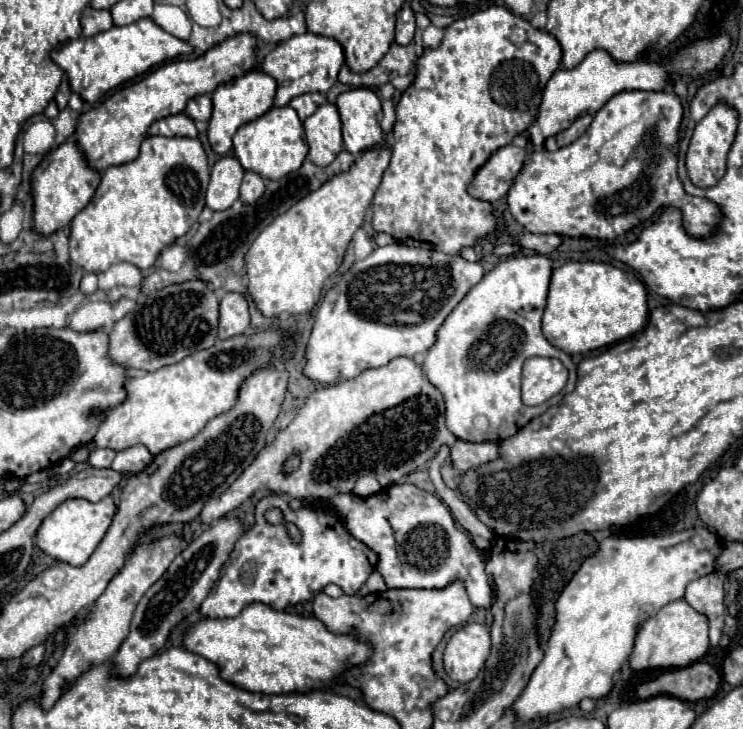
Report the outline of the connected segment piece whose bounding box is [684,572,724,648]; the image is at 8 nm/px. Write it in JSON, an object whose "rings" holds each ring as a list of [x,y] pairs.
{"rings":[[[712,572],[708,576],[702,576],[702,578],[694,580],[694,582],[690,582],[688,588],[686,588],[684,600],[692,608],[702,610],[708,616],[708,620],[710,620],[710,642],[716,648],[720,638],[722,638],[722,634],[724,634],[724,576],[720,572]]]}

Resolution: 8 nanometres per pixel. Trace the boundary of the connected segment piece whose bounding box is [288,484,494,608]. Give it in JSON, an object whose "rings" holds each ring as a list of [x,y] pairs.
{"rings":[[[396,484],[368,498],[360,498],[356,494],[338,494],[320,500],[290,498],[288,504],[292,510],[316,506],[338,512],[338,516],[342,516],[342,522],[346,524],[346,530],[354,538],[366,542],[366,546],[378,554],[376,570],[384,576],[388,588],[436,588],[448,586],[454,580],[464,580],[470,602],[474,606],[492,606],[494,590],[484,572],[484,560],[480,556],[472,556],[472,564],[466,564],[466,556],[474,546],[468,540],[466,532],[456,528],[456,522],[446,504],[430,492],[420,490],[412,484]]]}

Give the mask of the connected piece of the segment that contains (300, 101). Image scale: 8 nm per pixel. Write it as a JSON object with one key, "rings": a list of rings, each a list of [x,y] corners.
{"rings":[[[302,94],[302,96],[296,96],[290,106],[298,112],[300,120],[306,120],[310,114],[316,112],[318,106],[322,106],[326,102],[326,96],[324,94]]]}

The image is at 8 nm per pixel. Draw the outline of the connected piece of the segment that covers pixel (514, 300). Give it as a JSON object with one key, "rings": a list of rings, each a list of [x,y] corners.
{"rings":[[[514,254],[484,274],[482,282],[478,282],[464,296],[464,300],[440,326],[438,340],[428,350],[422,370],[426,378],[444,394],[446,426],[456,438],[466,442],[500,442],[514,436],[518,428],[556,404],[556,400],[552,400],[540,406],[528,406],[526,412],[520,400],[520,372],[524,360],[530,356],[550,356],[562,360],[570,374],[562,396],[574,390],[576,364],[566,352],[554,348],[544,338],[540,328],[552,276],[550,272],[552,260],[548,256]]]}

